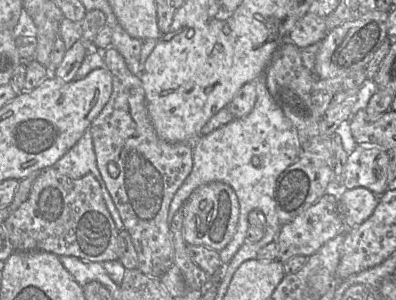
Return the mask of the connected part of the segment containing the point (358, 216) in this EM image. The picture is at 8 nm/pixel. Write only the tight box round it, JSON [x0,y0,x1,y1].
[339,188,378,229]

